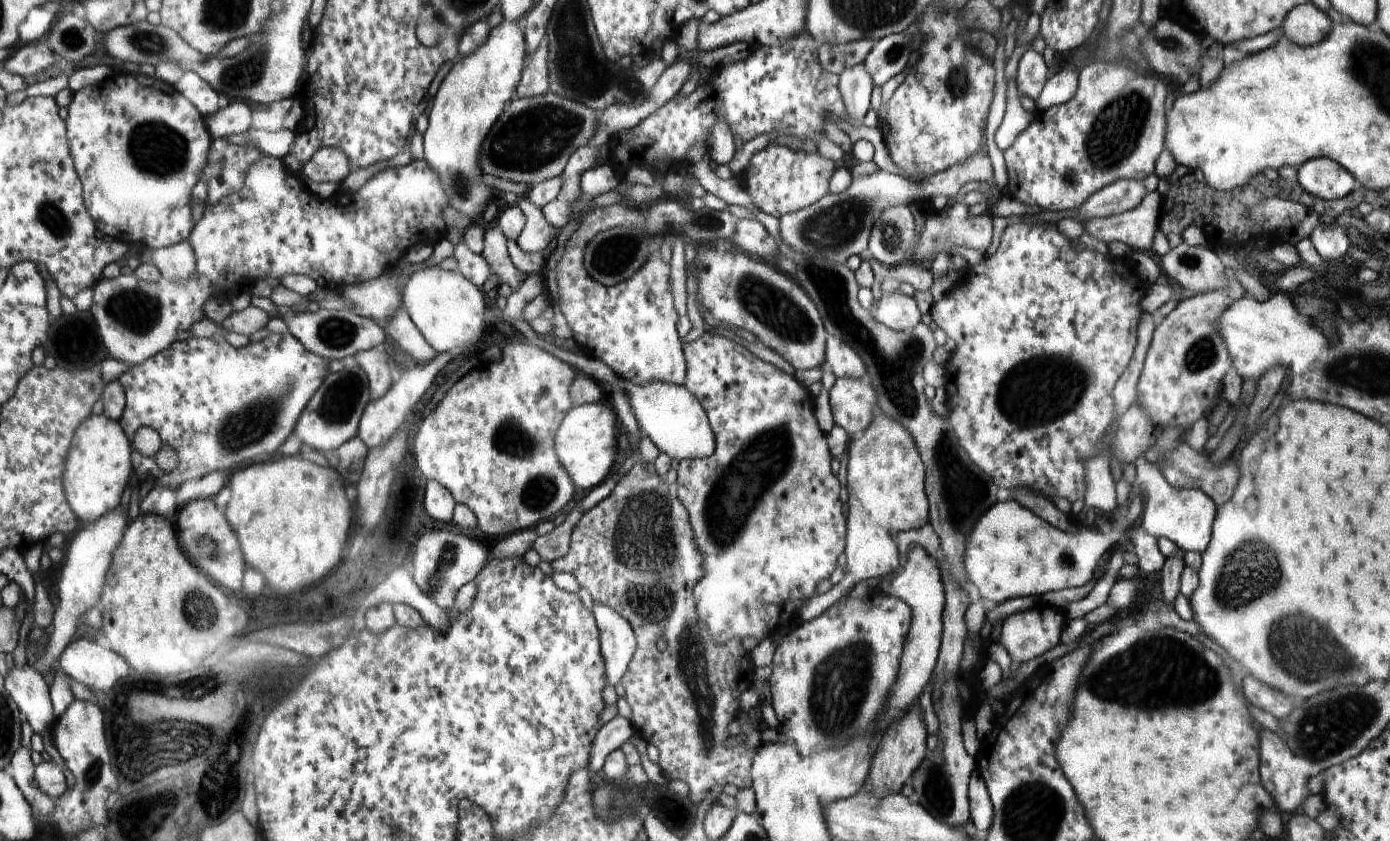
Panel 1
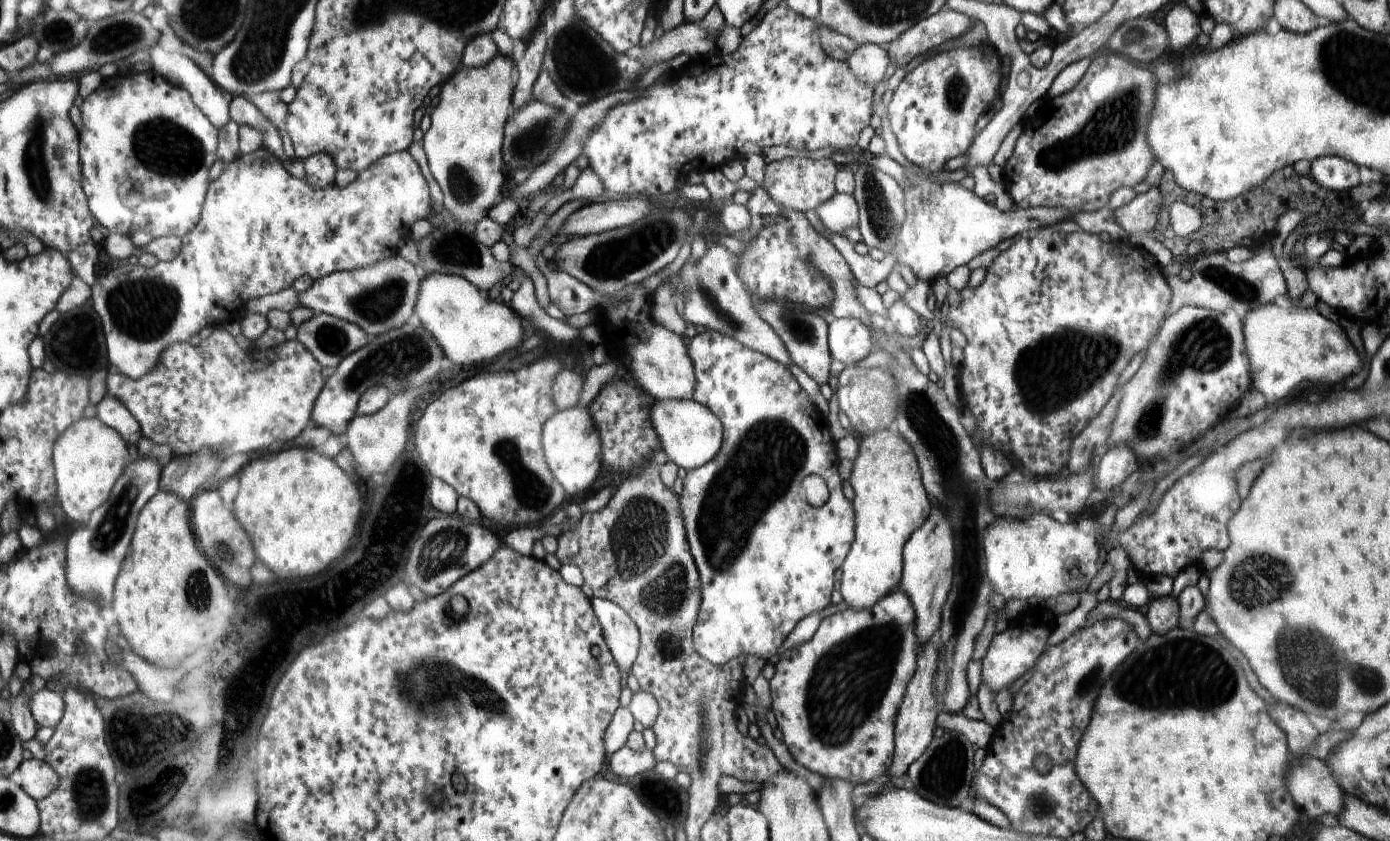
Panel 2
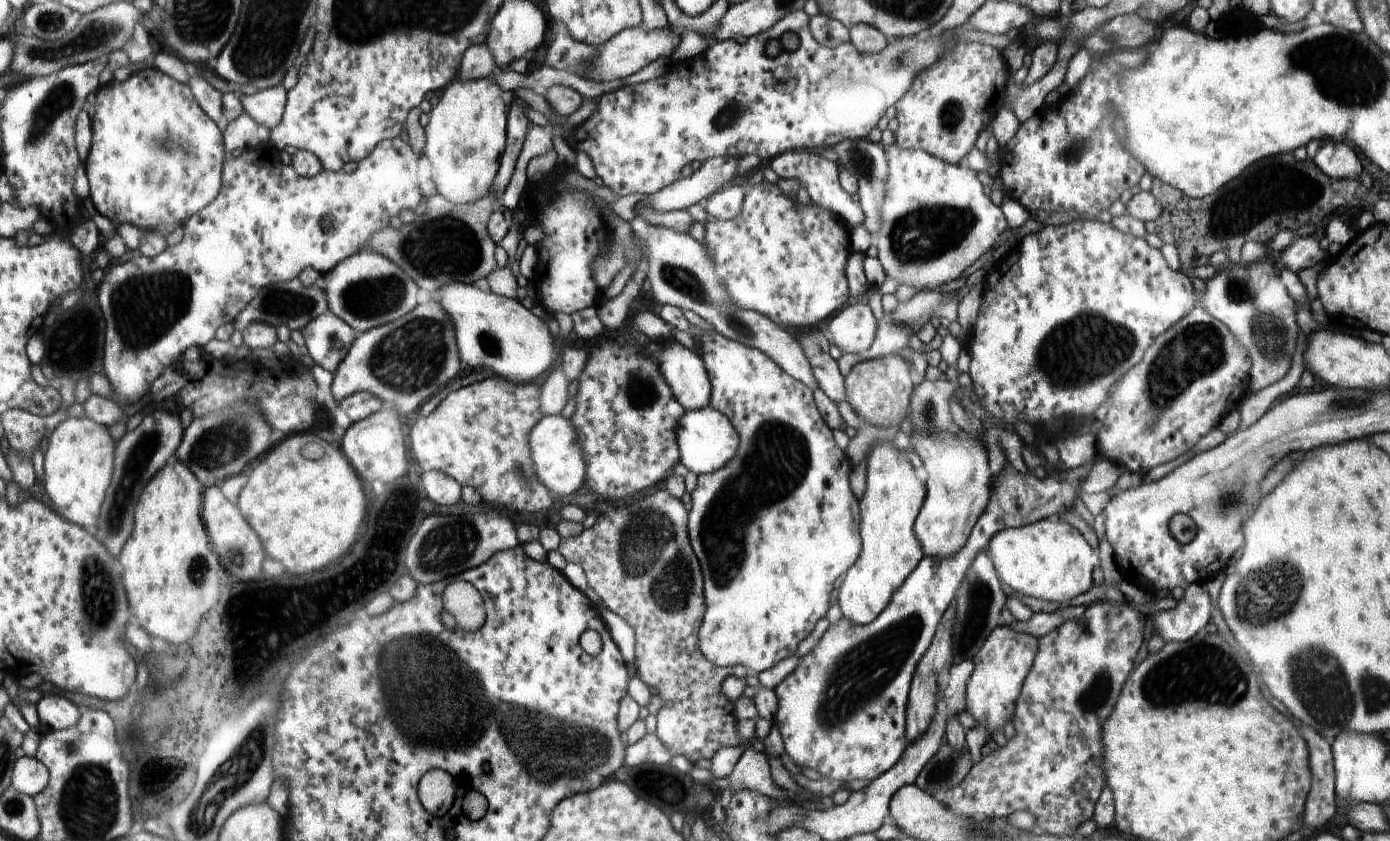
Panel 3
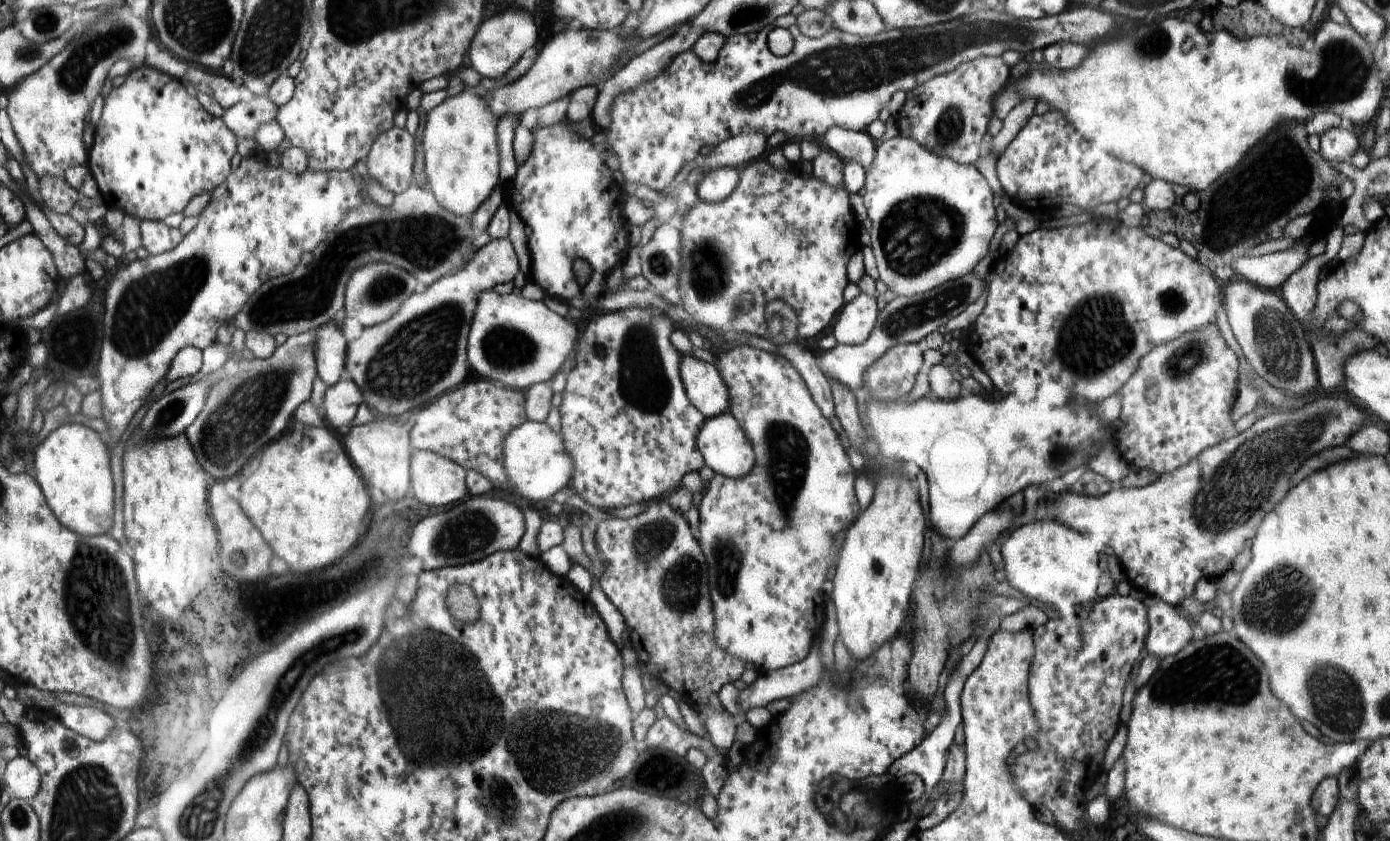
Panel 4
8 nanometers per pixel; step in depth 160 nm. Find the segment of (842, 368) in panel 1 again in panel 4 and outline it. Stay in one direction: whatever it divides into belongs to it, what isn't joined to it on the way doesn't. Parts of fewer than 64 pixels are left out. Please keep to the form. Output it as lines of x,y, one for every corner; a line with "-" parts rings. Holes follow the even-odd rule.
862,292
841,310
832,334
838,345
859,345
868,340
875,327
878,307
876,299

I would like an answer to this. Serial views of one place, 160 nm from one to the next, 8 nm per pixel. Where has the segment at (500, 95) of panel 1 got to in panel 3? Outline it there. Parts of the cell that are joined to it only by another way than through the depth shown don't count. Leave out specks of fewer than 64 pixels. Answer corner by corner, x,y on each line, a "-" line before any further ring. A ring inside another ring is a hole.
456,79
444,90
425,127
424,154
432,164
439,195
456,205
466,205
490,192
506,150
506,110
502,88
492,79

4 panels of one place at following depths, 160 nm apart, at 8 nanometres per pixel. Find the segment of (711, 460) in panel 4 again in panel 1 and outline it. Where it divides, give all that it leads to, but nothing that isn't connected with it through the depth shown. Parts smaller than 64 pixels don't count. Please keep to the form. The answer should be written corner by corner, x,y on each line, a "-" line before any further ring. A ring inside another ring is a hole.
568,352
563,361
573,364
586,375
593,377
603,386
616,386
626,390
626,400
632,406
634,418
640,426
640,432
648,436
649,440
662,454
668,454
670,459
690,460
690,458
708,458
715,453
716,436
712,432
711,420
708,419
706,408
702,406
695,395
687,390
686,386
668,384
668,382
648,382
648,384
634,384
622,379
605,363
589,357
587,354

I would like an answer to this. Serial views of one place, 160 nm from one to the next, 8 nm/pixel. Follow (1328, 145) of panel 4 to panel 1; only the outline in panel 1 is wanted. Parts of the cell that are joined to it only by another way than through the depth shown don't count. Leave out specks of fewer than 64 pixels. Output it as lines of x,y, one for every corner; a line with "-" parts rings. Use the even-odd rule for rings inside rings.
1314,159
1298,167
1297,182
1312,194
1325,200
1342,199
1358,184
1356,178
1329,159

